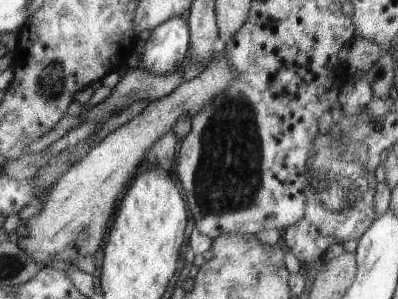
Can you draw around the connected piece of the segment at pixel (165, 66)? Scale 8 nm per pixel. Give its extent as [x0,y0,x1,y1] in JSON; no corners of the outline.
[132,16,191,74]

